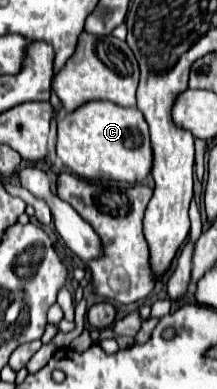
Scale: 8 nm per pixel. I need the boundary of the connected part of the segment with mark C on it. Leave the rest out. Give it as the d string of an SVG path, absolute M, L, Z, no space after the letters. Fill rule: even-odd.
M88 102L58 120L58 158L74 174L86 180L114 180L140 184L152 172L150 130L138 108L122 108L110 102Z

